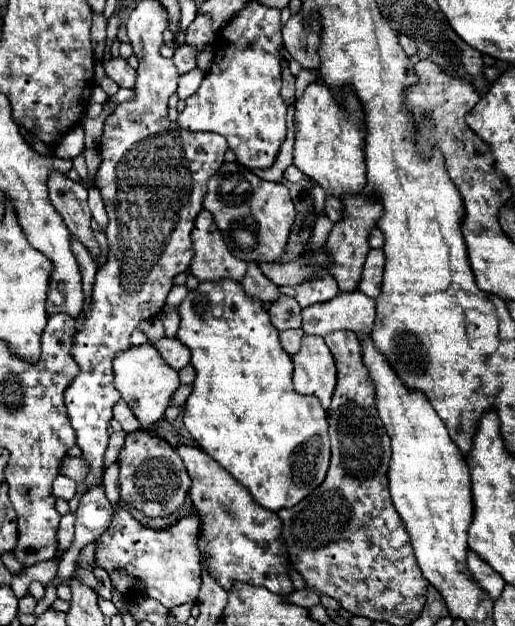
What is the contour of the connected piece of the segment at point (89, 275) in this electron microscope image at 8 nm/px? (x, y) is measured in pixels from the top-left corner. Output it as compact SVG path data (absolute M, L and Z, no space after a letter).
M77 239L71 241L71 247L73 247L73 253L77 255L77 261L79 261L79 269L81 269L81 275L83 275L83 291L85 291L85 309L89 305L89 297L91 297L91 287L93 287L93 279L95 279L95 273L97 273L97 263L91 259L91 255L87 255L83 251L83 247L77 243Z

